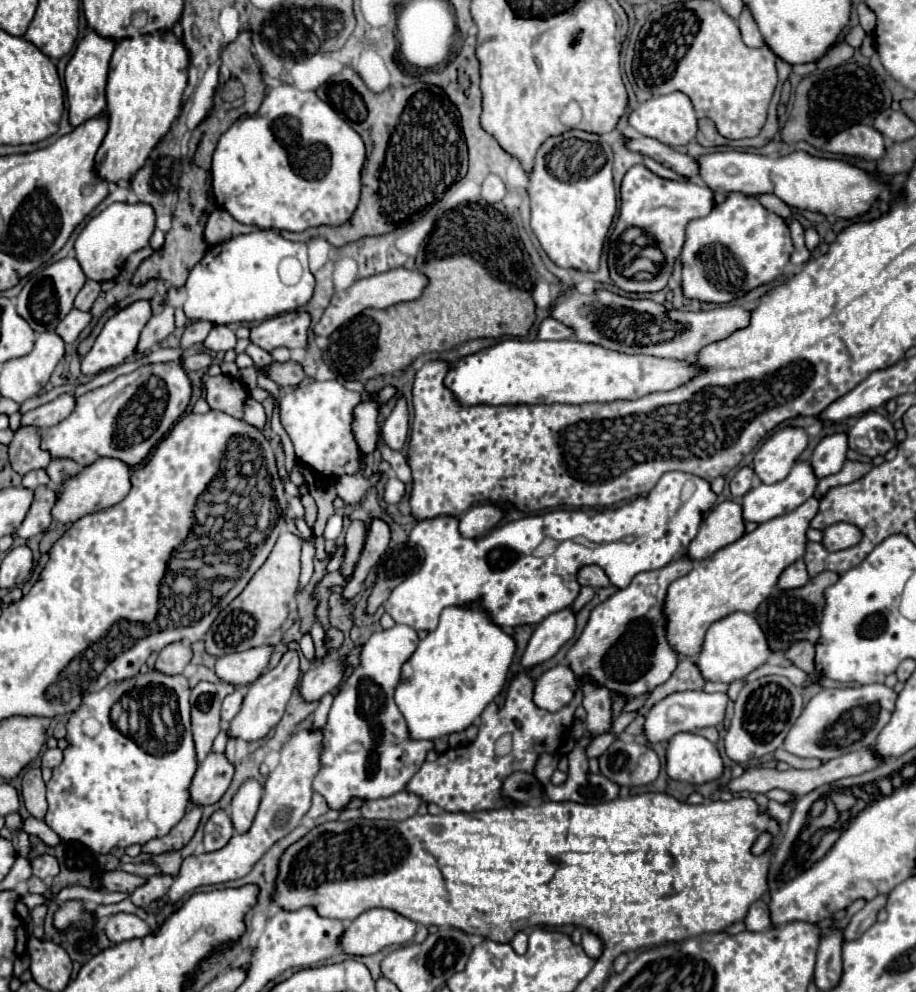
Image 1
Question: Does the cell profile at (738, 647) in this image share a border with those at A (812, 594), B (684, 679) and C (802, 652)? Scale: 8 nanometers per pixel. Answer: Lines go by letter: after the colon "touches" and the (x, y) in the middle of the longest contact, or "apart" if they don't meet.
A: touches (763, 632)
B: touches (699, 672)
C: apart

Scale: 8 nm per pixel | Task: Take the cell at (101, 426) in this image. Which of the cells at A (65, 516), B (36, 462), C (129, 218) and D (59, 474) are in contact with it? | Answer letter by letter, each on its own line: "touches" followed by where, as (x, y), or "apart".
A: touches (108, 457)
B: touches (43, 447)
C: apart
D: touches (69, 458)

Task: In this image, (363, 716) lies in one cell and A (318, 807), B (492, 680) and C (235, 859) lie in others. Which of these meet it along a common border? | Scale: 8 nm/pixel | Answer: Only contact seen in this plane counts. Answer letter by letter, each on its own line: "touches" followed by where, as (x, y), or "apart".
A: touches (324, 798)
B: touches (396, 704)
C: touches (320, 760)

